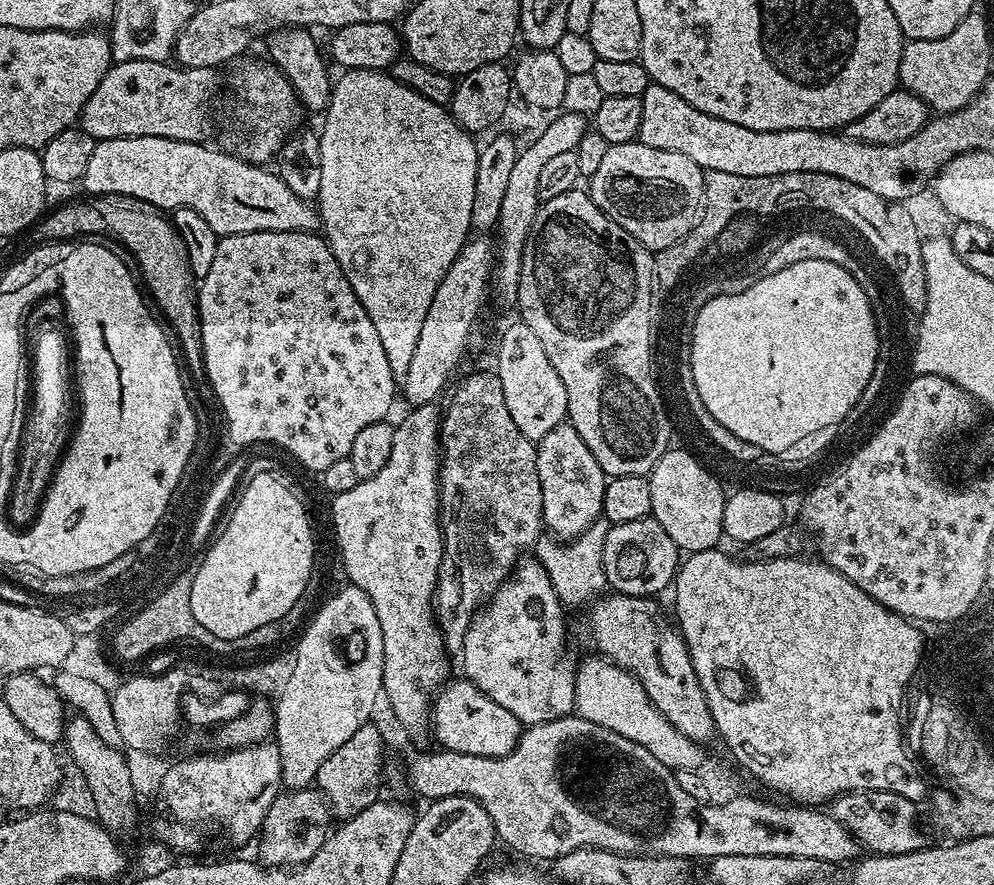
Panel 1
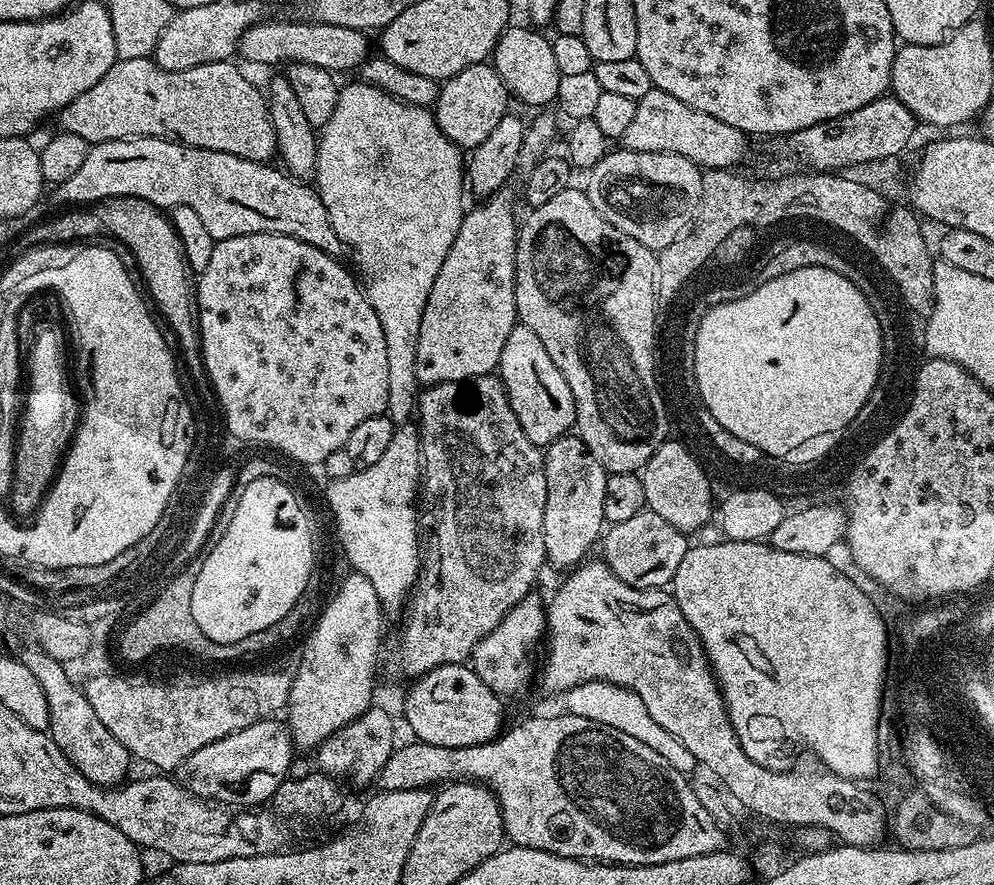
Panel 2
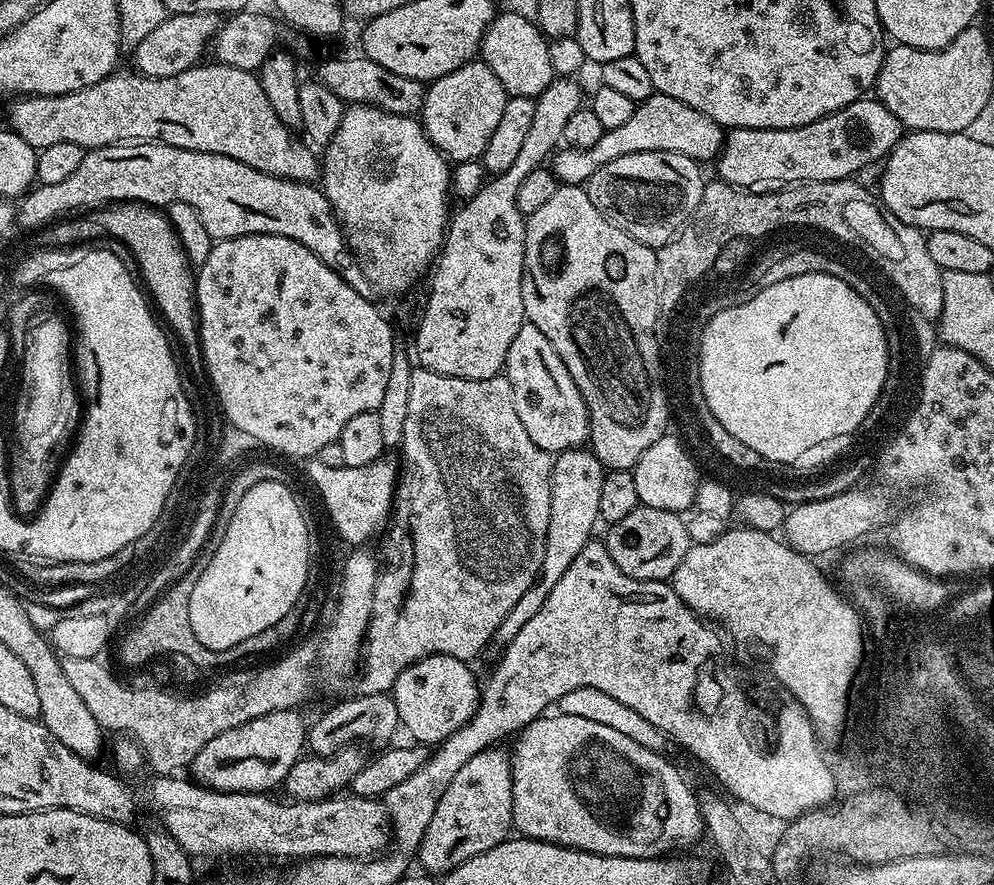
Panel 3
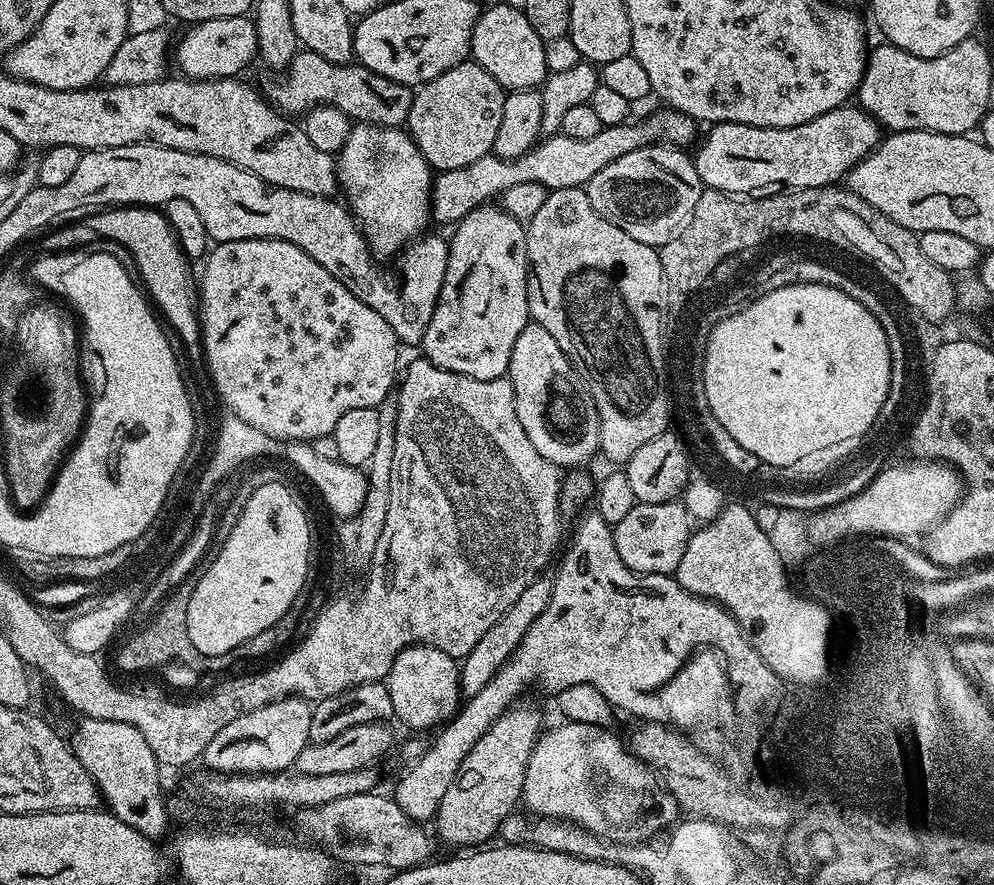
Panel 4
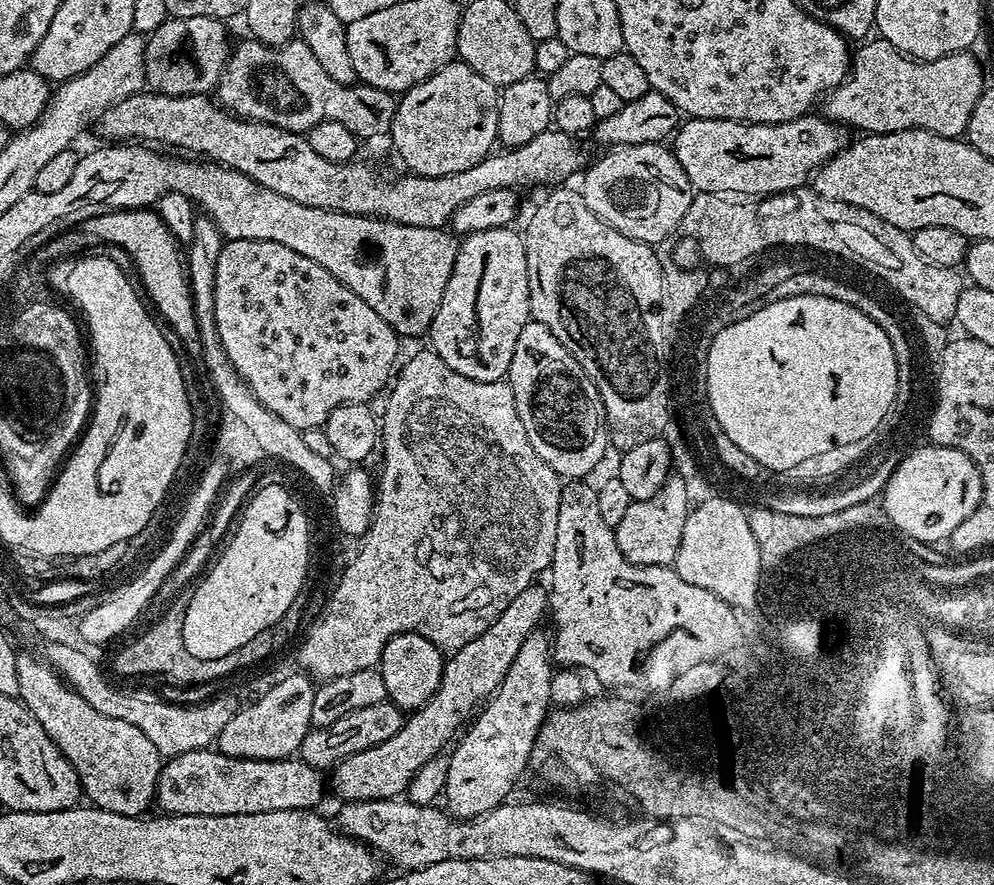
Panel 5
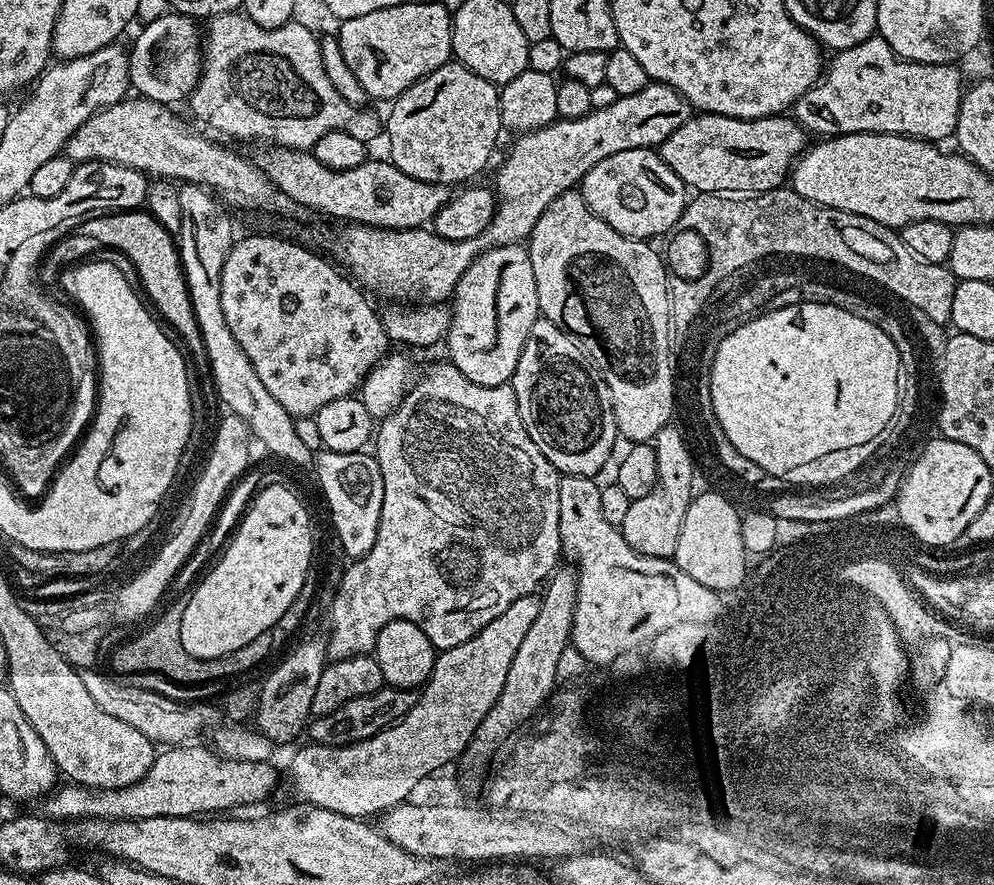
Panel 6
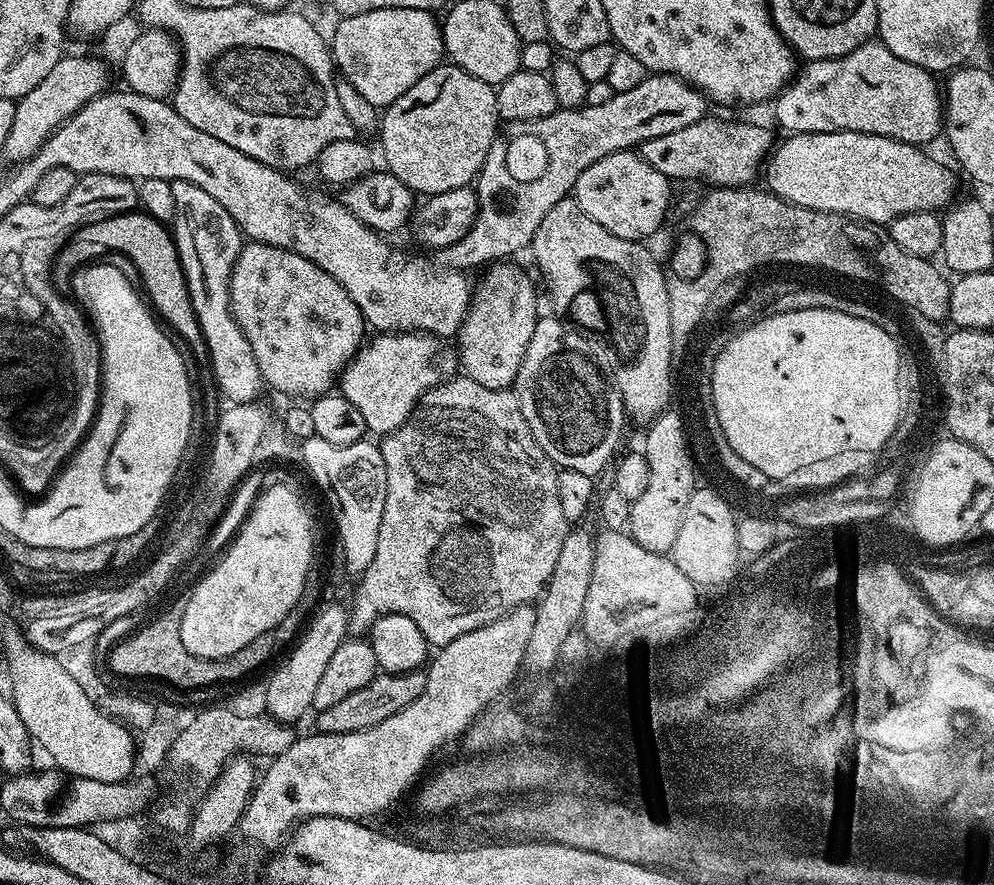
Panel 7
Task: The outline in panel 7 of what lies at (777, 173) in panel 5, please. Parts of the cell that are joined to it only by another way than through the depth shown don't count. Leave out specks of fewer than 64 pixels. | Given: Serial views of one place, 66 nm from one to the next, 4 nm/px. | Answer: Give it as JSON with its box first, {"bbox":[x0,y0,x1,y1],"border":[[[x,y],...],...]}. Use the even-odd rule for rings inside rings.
{"bbox":[638,114,774,188],"border":[[[712,114],[694,122],[690,126],[682,126],[682,130],[674,130],[674,134],[662,134],[662,138],[650,138],[638,145],[638,154],[658,174],[662,174],[669,182],[676,180],[705,180],[708,186],[717,188],[743,188],[757,179],[762,165],[767,161],[774,147],[772,132],[760,124],[735,124],[732,120],[715,120]]]}

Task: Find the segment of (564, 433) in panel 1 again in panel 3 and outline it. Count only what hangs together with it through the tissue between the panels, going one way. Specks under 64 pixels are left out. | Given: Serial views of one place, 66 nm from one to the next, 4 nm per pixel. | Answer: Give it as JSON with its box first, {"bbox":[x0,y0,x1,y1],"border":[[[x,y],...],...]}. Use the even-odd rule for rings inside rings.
{"bbox":[494,446,605,644],"border":[[[584,446],[566,450],[553,459],[550,478],[550,526],[547,527],[546,552],[543,554],[541,573],[537,581],[518,598],[513,609],[502,620],[502,625],[494,637],[497,643],[505,644],[512,641],[519,630],[538,614],[550,591],[558,584],[558,576],[566,574],[567,567],[574,562],[582,547],[591,540],[592,530],[599,521],[598,501],[605,471],[599,458]]]}

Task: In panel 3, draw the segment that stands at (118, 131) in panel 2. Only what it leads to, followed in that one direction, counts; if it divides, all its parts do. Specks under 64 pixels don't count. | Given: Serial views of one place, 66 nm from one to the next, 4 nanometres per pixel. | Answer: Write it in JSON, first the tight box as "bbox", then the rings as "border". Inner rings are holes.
{"bbox":[7,62,322,182],"border":[[[201,62],[195,68],[187,68],[182,70],[182,74],[174,74],[170,78],[141,76],[135,70],[120,71],[113,71],[111,76],[102,78],[102,82],[94,82],[94,86],[86,86],[61,96],[21,96],[13,99],[9,103],[12,105],[8,108],[7,127],[26,138],[26,142],[30,142],[30,146],[37,150],[54,146],[58,142],[74,142],[86,150],[129,142],[159,142],[182,150],[222,154],[262,174],[283,180],[312,182],[321,175],[322,164],[317,153],[315,156],[307,143],[299,144],[288,133],[291,132],[289,125],[284,124],[278,114],[274,114],[274,106],[270,106],[266,99],[266,90],[262,90],[256,72],[238,70],[234,66],[215,62]]]}

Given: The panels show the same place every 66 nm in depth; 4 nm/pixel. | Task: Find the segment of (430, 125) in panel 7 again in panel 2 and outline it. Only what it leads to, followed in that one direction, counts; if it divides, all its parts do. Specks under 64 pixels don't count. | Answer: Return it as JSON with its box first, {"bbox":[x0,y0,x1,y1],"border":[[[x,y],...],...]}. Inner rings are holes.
{"bbox":[434,63,509,150],"border":[[[491,63],[475,64],[466,66],[466,70],[440,84],[434,115],[440,128],[460,149],[471,150],[477,148],[494,131],[494,126],[498,126],[504,116],[509,115],[508,100],[509,90]]]}

